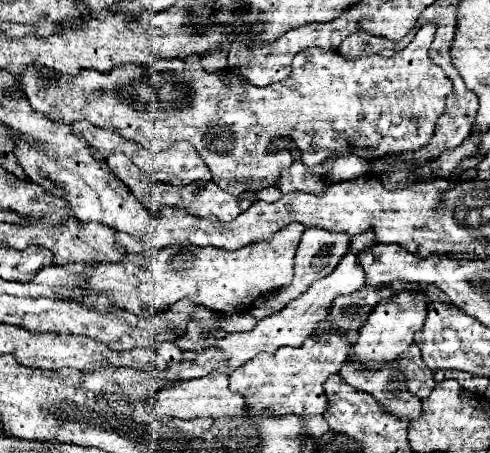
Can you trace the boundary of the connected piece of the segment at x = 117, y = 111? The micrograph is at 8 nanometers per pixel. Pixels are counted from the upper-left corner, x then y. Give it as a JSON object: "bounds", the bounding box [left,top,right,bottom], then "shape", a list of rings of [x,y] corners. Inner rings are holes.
{"bounds":[20,23,453,195],"shape":[[[432,23],[422,25],[414,41],[392,57],[360,55],[360,59],[344,59],[338,51],[304,49],[294,57],[290,77],[268,87],[254,87],[236,75],[232,75],[228,83],[204,69],[160,73],[148,65],[120,65],[114,67],[114,71],[108,71],[108,75],[100,71],[82,71],[80,75],[48,79],[48,83],[40,79],[36,67],[28,67],[20,79],[32,107],[58,121],[72,123],[76,119],[86,119],[100,129],[116,131],[152,151],[164,151],[176,141],[192,143],[200,151],[204,163],[208,163],[212,181],[220,189],[240,195],[246,189],[260,191],[270,187],[280,168],[290,167],[292,157],[289,151],[273,155],[267,153],[268,143],[274,137],[290,135],[304,151],[306,167],[314,167],[340,153],[356,153],[358,157],[372,161],[388,153],[406,153],[428,145],[436,129],[436,119],[440,119],[446,98],[453,90],[452,81],[436,63],[432,63],[428,55],[430,35],[434,35],[434,31],[436,27]]]}

